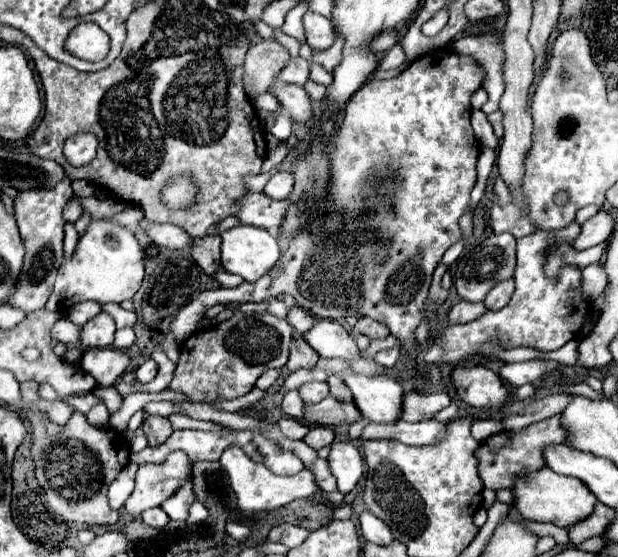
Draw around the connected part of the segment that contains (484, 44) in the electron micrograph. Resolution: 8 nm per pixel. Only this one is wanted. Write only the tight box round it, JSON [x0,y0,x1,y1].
[452,28,504,114]

